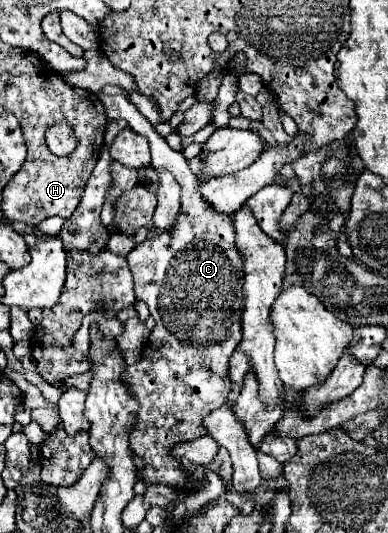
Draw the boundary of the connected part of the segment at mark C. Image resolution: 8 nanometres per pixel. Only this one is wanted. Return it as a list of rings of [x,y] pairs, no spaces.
[[[99,93],[99,99],[105,105],[109,119],[125,119],[129,127],[149,139],[153,157],[151,165],[155,169],[169,171],[181,185],[181,219],[177,219],[177,227],[145,239],[127,255],[129,269],[135,281],[135,297],[137,301],[147,303],[149,313],[155,319],[155,329],[149,335],[149,345],[142,349],[141,361],[129,365],[129,371],[125,371],[125,379],[133,383],[133,391],[137,391],[137,399],[141,399],[141,419],[137,419],[137,431],[133,431],[133,449],[143,449],[141,459],[145,461],[145,467],[139,471],[141,481],[147,487],[153,483],[161,483],[183,489],[191,475],[185,471],[179,459],[171,455],[171,449],[175,447],[175,443],[195,441],[207,435],[203,419],[211,411],[221,407],[231,391],[231,379],[227,379],[229,357],[241,341],[241,303],[245,277],[241,259],[243,255],[235,247],[233,217],[227,213],[219,213],[203,199],[203,195],[199,193],[199,179],[189,169],[183,153],[173,151],[157,133],[157,129],[141,115],[141,111],[123,95]]]

